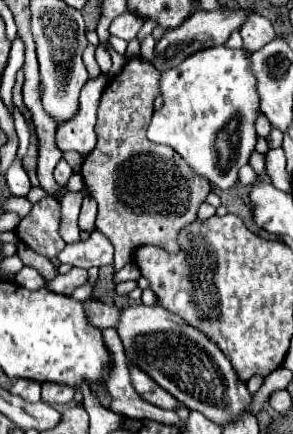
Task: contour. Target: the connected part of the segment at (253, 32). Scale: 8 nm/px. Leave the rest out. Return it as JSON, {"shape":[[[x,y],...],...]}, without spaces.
{"shape":[[[249,16],[247,24],[240,28],[241,38],[243,38],[243,48],[249,50],[249,54],[261,50],[265,44],[269,44],[277,34],[271,26],[271,22],[265,16]]]}

